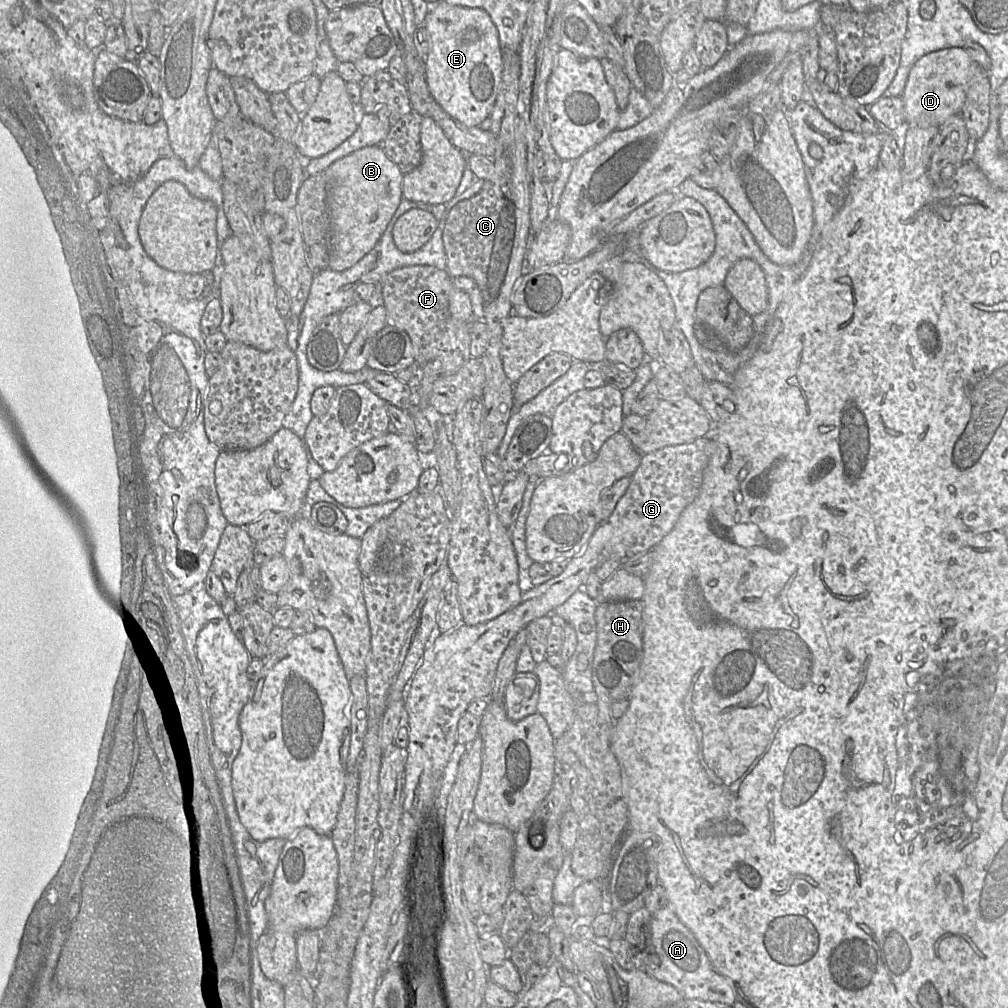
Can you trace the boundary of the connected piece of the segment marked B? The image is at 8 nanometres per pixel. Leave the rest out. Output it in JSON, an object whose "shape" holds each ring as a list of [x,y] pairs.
{"shape":[[[379,145],[356,150],[324,172],[331,232],[328,268],[344,271],[369,253],[385,232],[403,198],[404,174]]]}

